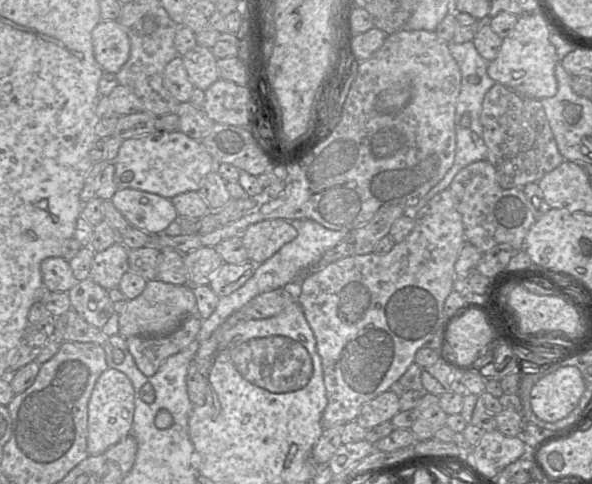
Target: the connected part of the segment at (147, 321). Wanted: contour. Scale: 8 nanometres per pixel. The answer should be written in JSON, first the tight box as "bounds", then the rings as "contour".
{"bounds":[118,279,197,338],"contour":[[[158,279],[147,281],[143,292],[134,299],[128,300],[119,314],[118,334],[124,338],[136,335],[162,337],[175,332],[183,321],[197,313],[197,303],[188,284],[176,285]]]}

